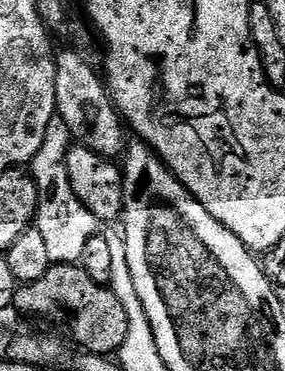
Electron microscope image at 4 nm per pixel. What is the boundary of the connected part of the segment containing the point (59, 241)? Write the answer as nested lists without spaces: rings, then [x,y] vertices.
[[[56,118],[48,126],[43,145],[32,161],[32,175],[38,184],[38,214],[36,227],[48,249],[51,264],[78,264],[84,254],[84,245],[88,238],[99,235],[100,222],[76,198],[72,190],[72,182],[68,182],[68,166],[66,156],[72,147],[72,135],[61,118]]]

